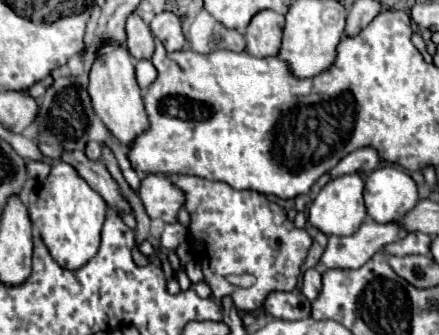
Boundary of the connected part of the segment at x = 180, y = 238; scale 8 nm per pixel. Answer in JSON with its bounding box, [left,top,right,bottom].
[160,222,186,250]

